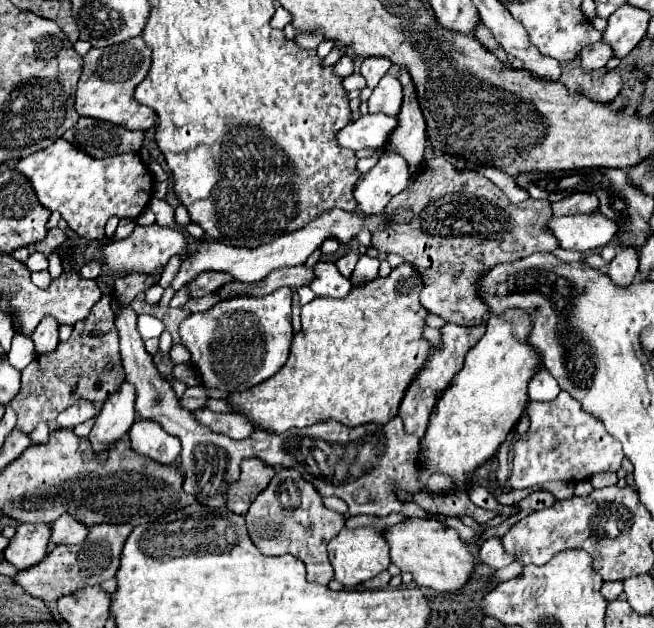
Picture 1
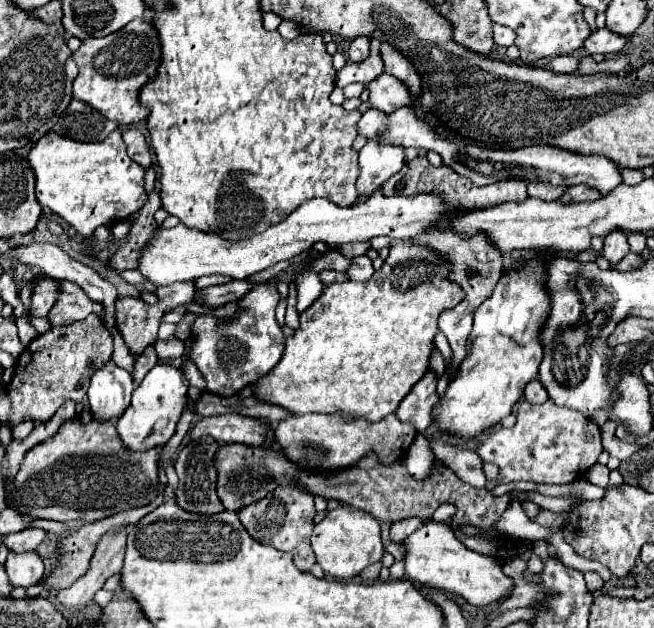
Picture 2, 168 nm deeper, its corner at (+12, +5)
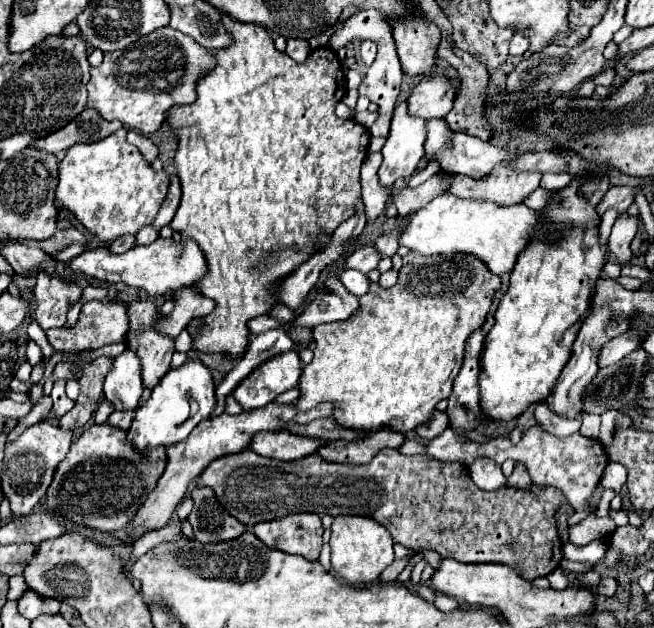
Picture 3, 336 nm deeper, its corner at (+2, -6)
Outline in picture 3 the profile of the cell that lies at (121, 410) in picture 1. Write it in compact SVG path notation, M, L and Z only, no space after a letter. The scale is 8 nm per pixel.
M126 348L114 358L114 366L104 380L104 396L116 406L116 410L136 410L144 392L140 372L142 366L134 350Z

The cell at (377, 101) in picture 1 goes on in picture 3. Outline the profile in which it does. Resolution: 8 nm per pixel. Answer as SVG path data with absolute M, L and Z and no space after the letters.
M434 74L424 76L420 84L408 96L408 110L412 116L430 120L430 118L444 118L454 104L456 98L456 84L450 76Z

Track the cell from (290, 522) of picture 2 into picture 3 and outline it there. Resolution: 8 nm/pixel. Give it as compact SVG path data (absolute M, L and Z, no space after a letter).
M292 514L272 522L260 522L252 532L270 548L318 560L322 546L322 522L318 514Z

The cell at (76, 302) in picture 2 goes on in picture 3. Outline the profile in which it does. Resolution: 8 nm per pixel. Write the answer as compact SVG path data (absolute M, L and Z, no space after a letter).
M92 300L92 302L84 304L80 318L78 318L78 324L74 328L70 328L70 330L68 328L46 330L46 338L54 350L82 352L82 350L96 350L96 348L102 348L106 344L124 342L126 332L128 332L128 304Z

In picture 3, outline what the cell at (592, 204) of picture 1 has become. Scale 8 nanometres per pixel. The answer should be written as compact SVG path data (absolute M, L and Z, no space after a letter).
M612 186L610 192L606 192L602 202L598 204L598 214L604 214L610 206L614 206L618 212L626 212L626 208L634 204L634 194L636 188L632 186Z

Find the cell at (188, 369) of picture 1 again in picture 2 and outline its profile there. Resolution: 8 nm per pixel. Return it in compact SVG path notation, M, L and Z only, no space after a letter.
M184 361L181 367L184 371L185 379L189 382L190 386L194 386L201 391L207 390L206 382L194 363L191 361Z

